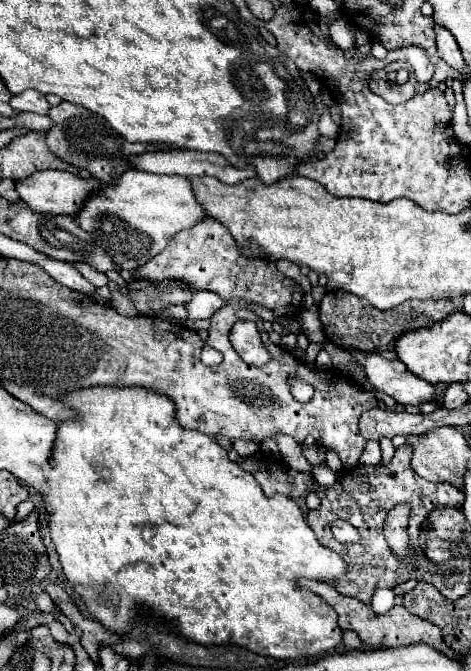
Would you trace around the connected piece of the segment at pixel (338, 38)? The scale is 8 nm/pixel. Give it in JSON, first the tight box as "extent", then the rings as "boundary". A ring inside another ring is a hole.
{"extent":[329,18,355,50],"boundary":[[[343,18],[331,24],[329,34],[331,34],[333,42],[335,42],[339,48],[343,48],[343,50],[349,50],[349,48],[355,46],[355,26],[349,24],[349,22],[343,20]]]}

